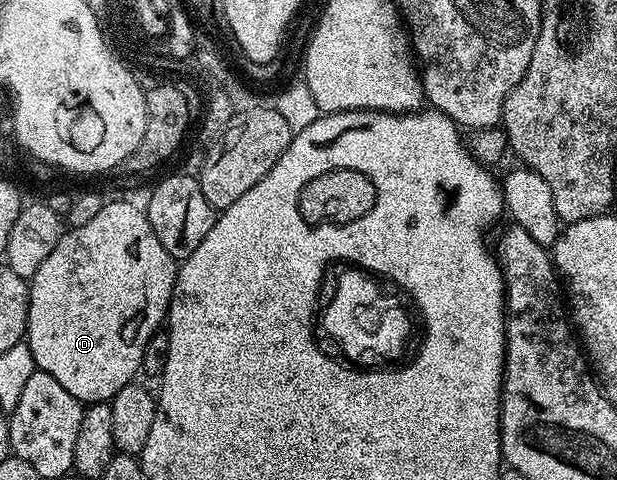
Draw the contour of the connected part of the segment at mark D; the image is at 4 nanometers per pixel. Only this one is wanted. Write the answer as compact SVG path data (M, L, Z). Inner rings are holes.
M103 202L100 213L96 213L96 217L92 217L92 221L88 221L85 225L79 227L69 228L63 234L56 245L56 249L52 249L52 253L48 253L44 265L40 265L40 269L36 269L36 273L28 281L30 304L28 305L28 321L26 322L24 342L31 349L35 368L54 377L72 397L78 398L83 405L105 403L113 399L116 393L120 393L120 389L124 389L124 385L135 382L136 376L142 370L142 358L148 341L167 322L170 298L176 285L179 266L179 260L172 258L168 249L164 249L164 245L160 245L160 237L156 237L145 210L139 204L137 207L134 203Z

